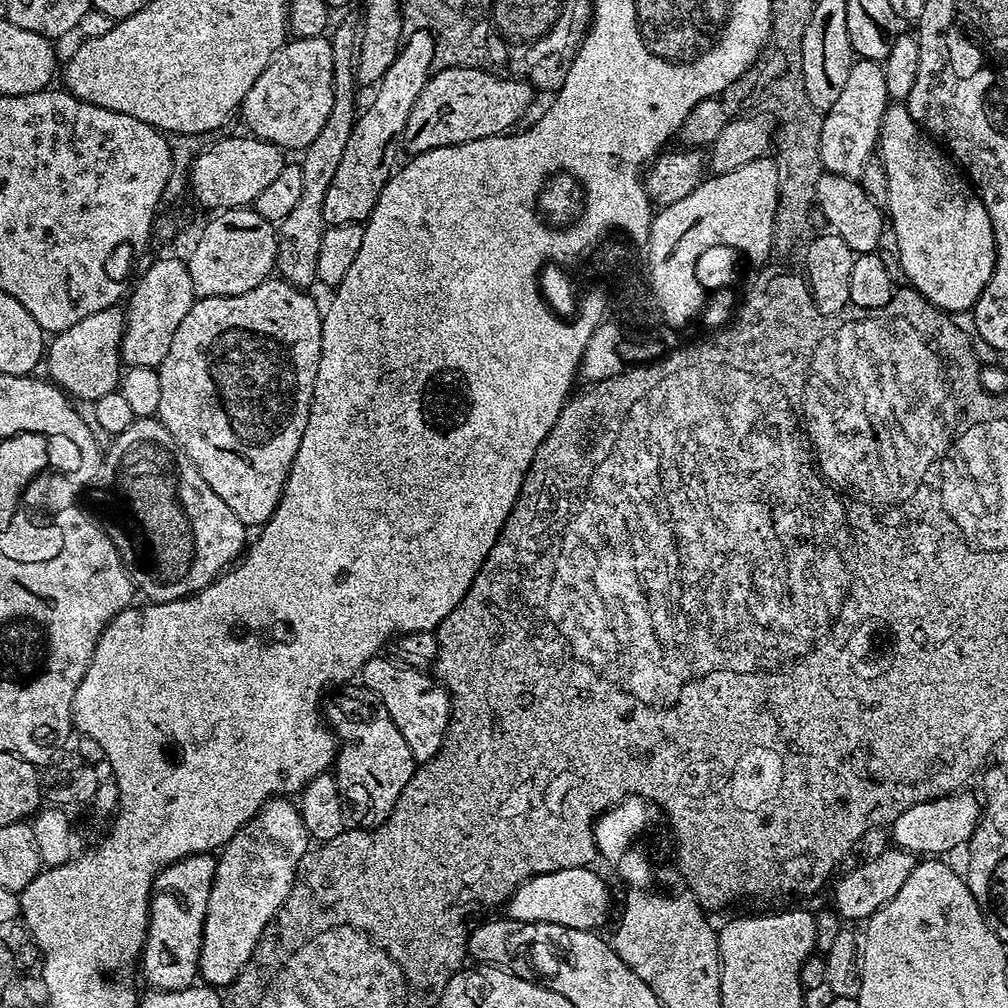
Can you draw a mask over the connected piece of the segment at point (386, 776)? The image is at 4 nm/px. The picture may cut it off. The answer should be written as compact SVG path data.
M341 687L332 694L337 696L329 695L322 712L338 737L334 775L347 823L354 828L377 828L394 810L418 762L406 746L406 738L398 734L386 706L370 689L352 687Z

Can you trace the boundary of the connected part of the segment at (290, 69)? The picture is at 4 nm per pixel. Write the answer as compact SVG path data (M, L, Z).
M327 35L314 38L289 39L274 54L274 58L258 74L258 82L250 86L242 105L244 124L251 135L285 150L302 150L326 126L330 106L334 106L332 85L332 42Z

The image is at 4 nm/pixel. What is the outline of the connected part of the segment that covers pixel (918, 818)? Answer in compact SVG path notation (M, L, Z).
M964 794L937 796L935 800L927 800L921 804L910 806L890 826L891 843L903 852L923 854L928 858L940 858L943 852L952 852L955 848L963 849L972 839L976 829L976 821L980 819L982 804L979 799Z

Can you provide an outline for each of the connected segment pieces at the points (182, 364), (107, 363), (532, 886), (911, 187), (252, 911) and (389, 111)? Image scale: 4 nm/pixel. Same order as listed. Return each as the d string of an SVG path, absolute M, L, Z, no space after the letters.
M269 278L254 286L254 290L246 290L246 294L197 299L190 314L182 318L182 326L178 326L174 342L170 342L170 351L166 353L166 358L158 369L162 394L159 395L156 416L166 426L166 430L170 430L174 442L178 442L186 458L190 458L190 462L198 466L198 474L206 478L206 486L210 486L210 490L214 490L214 494L218 494L218 498L222 498L222 502L226 502L226 506L230 506L230 510L234 510L234 514L238 514L238 518L246 526L262 526L274 514L280 496L284 493L284 483L292 468L294 454L298 454L298 446L302 446L302 434L306 430L306 418L310 414L310 402L314 394L314 382L318 378L318 362L322 350L322 308L308 295L305 289L287 284L285 280Z
M119 307L107 308L57 333L45 351L47 377L77 401L95 402L103 395L117 391L122 377L120 342L124 336L124 317L125 313Z
M591 867L587 868L563 868L546 874L531 876L524 884L519 884L512 896L506 901L507 919L521 920L527 924L557 924L558 926L570 926L578 930L600 930L604 924L604 911L612 904L612 892L608 884L592 872Z
M889 103L882 114L878 159L886 166L886 178L890 182L886 212L890 217L891 235L892 232L896 235L900 268L908 279L905 281L940 311L967 313L976 304L986 282L990 282L990 274L996 265L994 230L990 214L986 214L986 206L976 195L971 183L958 171L957 165L941 151L937 141L929 138L917 124L907 103Z
M288 798L269 800L261 806L260 813L255 818L243 824L234 834L234 838L230 838L230 842L219 849L201 938L199 979L205 985L224 990L238 978L238 974L252 957L252 951L256 949L256 944L262 938L266 926L286 902L298 866L309 850L310 837L303 824L300 809Z
M412 30L407 33L400 45L400 53L394 62L390 62L390 70L386 70L379 84L375 85L376 97L369 102L368 109L365 112L363 109L356 117L350 142L346 142L346 151L342 153L342 163L338 165L338 171L326 190L326 200L322 202L325 225L358 224L367 221L374 210L388 177L394 171L391 144L403 137L406 118L410 118L410 110L414 110L422 86L426 86L434 71L435 49L436 37L431 32Z

